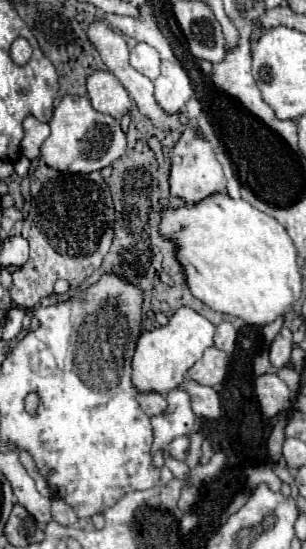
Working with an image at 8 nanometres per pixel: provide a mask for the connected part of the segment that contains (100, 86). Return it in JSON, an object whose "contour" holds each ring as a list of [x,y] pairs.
{"contour":[[[92,72],[88,76],[86,88],[88,88],[88,98],[92,106],[98,112],[110,114],[116,120],[120,120],[132,106],[126,88],[110,72]]]}

